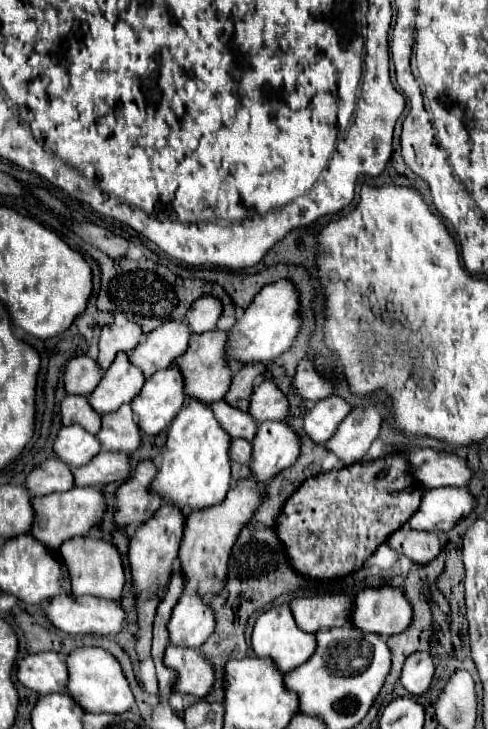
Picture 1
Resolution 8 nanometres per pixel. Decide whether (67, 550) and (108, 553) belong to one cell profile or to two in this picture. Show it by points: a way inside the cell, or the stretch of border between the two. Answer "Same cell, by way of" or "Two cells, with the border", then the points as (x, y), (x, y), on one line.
Same cell, by way of (88, 557)

